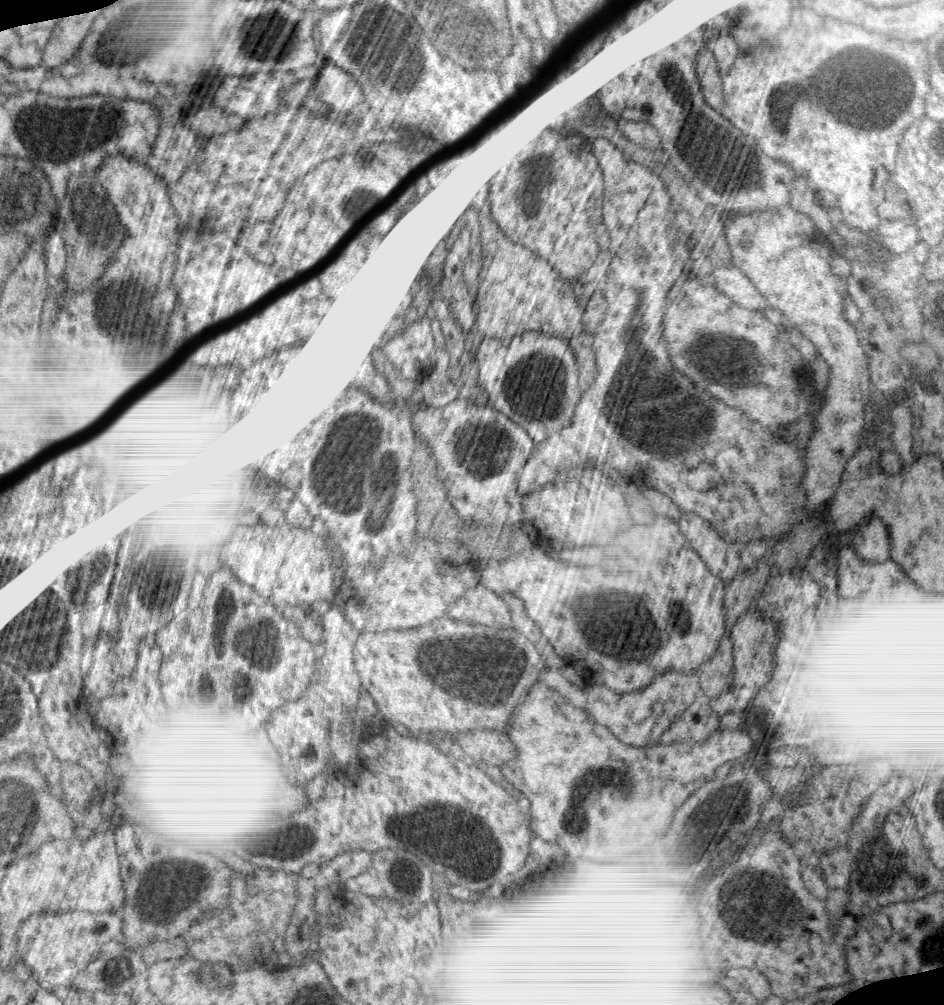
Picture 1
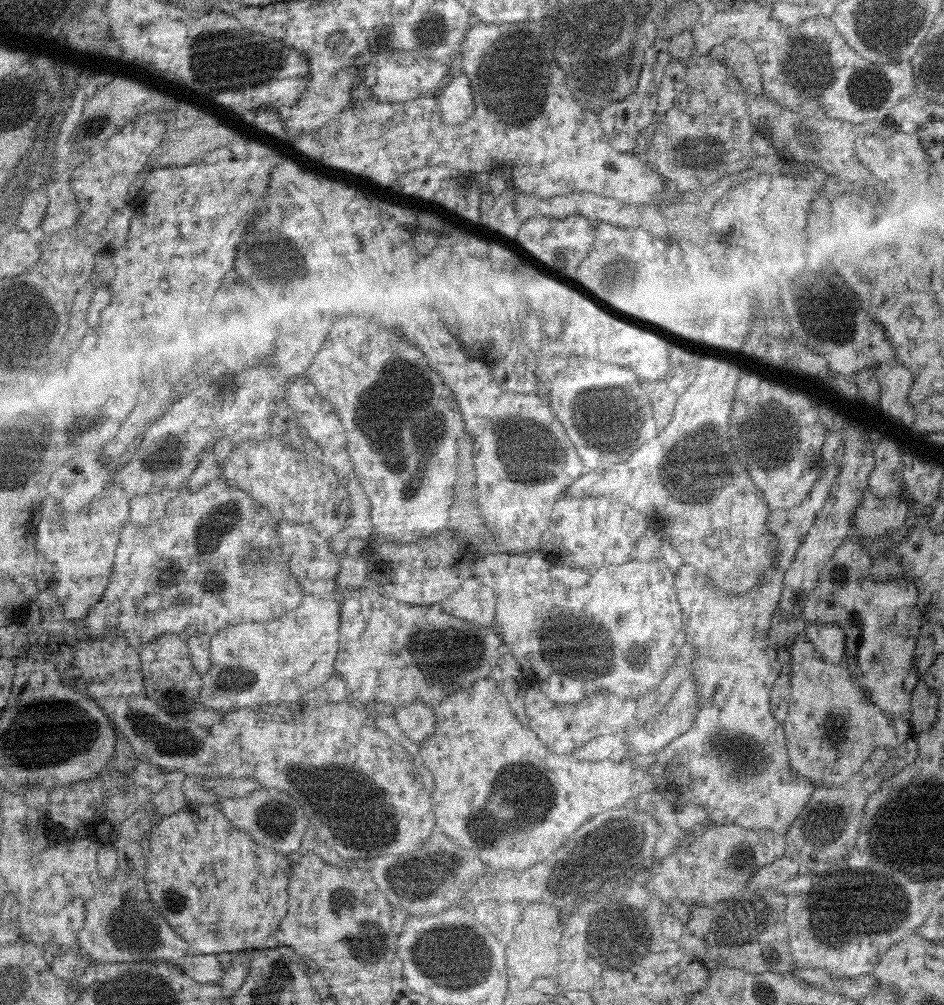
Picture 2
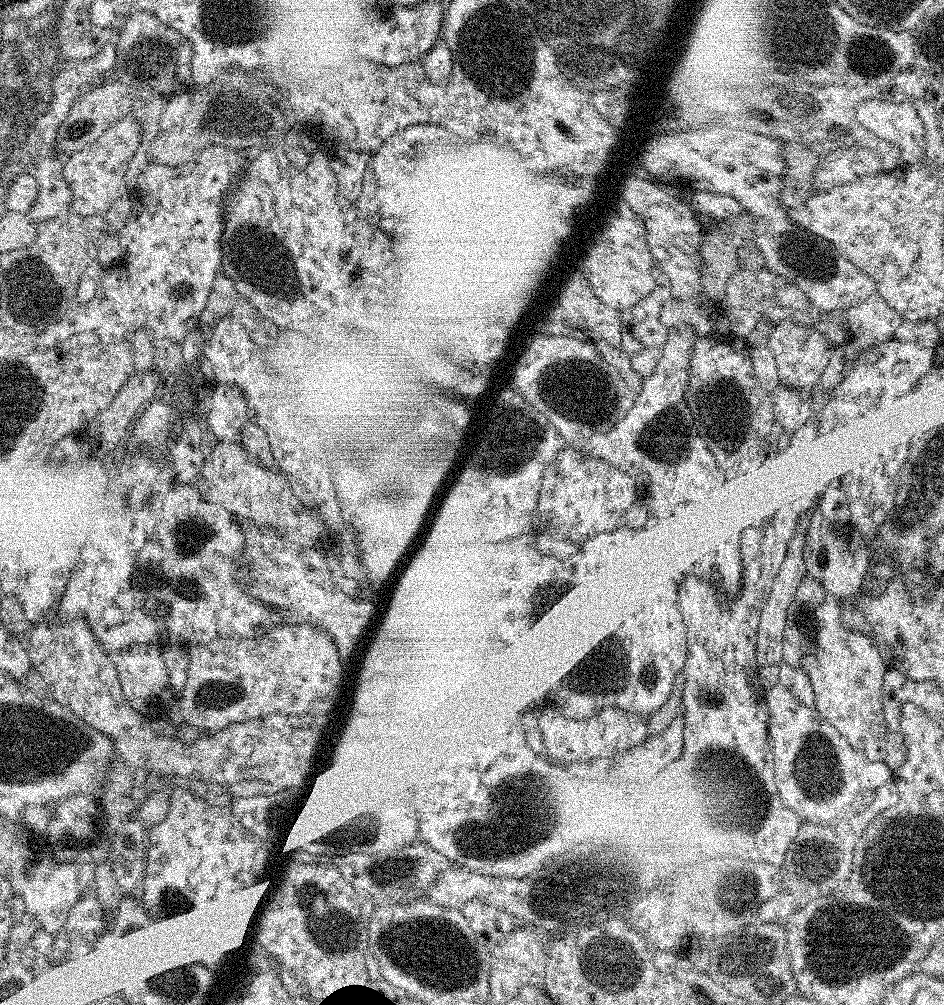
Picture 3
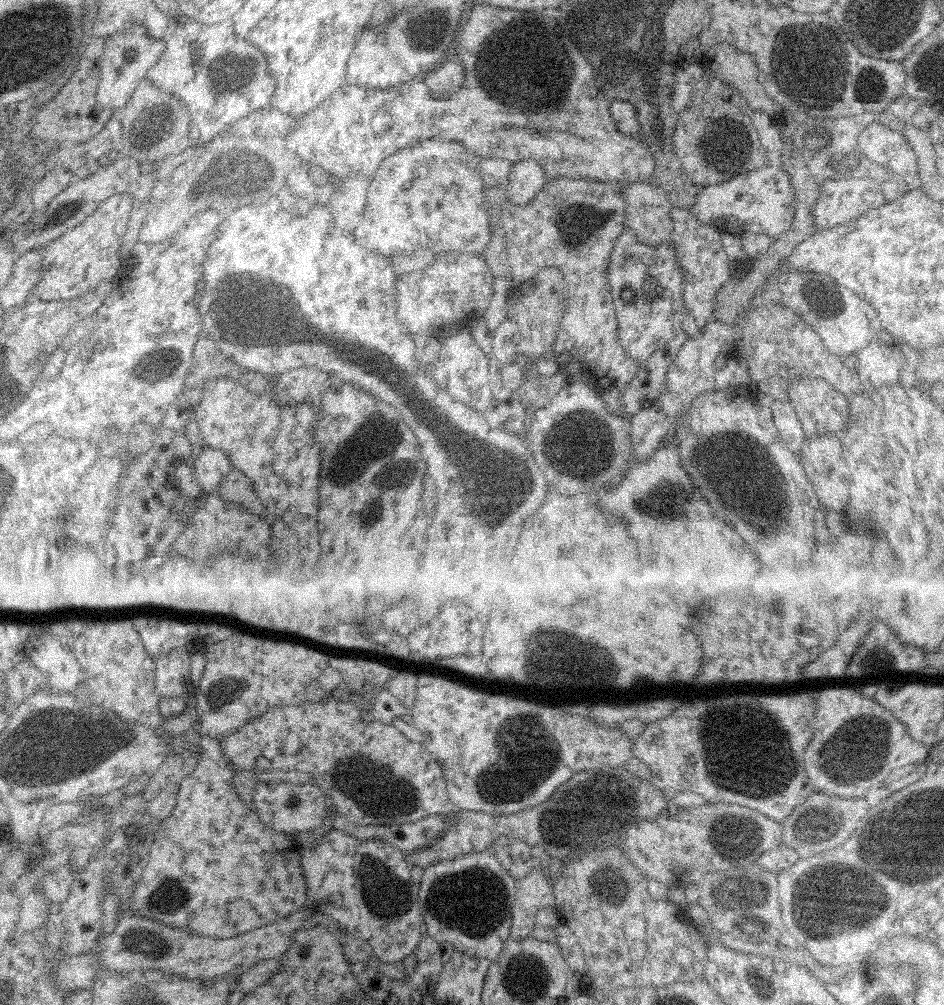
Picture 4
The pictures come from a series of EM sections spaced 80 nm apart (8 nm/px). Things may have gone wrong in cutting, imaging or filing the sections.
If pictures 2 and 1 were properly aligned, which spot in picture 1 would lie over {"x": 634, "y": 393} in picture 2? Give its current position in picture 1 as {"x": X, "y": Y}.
{"x": 550, "y": 356}

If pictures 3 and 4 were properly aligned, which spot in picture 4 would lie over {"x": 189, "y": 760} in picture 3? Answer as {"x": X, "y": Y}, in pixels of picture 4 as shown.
{"x": 205, "y": 752}

